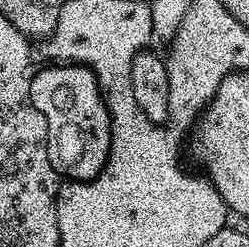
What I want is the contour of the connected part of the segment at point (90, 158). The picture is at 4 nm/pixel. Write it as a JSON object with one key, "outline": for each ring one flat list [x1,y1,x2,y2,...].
{"outline":[[57,63,36,70,31,81,29,101,47,121,47,157,60,178,74,181,91,181,101,173,110,151,109,109,102,99,97,77,85,65]]}

